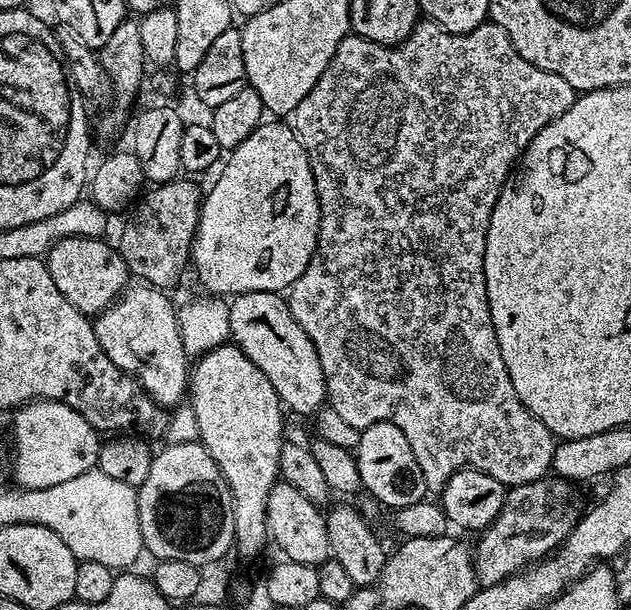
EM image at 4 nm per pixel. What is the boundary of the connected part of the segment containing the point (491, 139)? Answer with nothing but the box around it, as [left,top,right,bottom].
[289,21,577,497]

